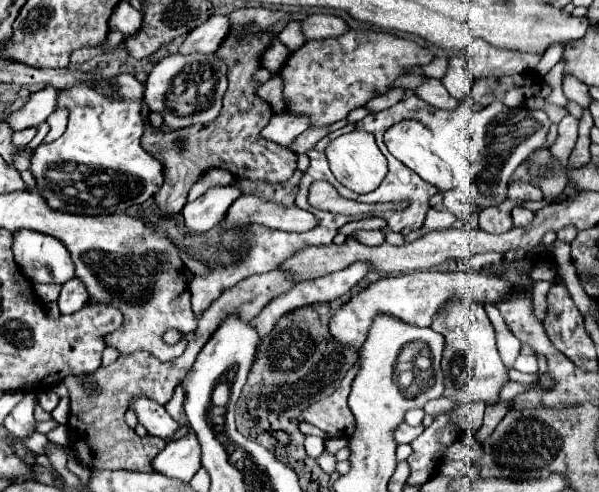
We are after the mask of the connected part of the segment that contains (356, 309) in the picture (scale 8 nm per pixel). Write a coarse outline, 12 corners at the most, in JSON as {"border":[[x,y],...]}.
{"border":[[473,272],[381,278],[331,318],[337,342],[359,346],[375,314],[431,326],[449,302],[499,304],[531,292]]}

